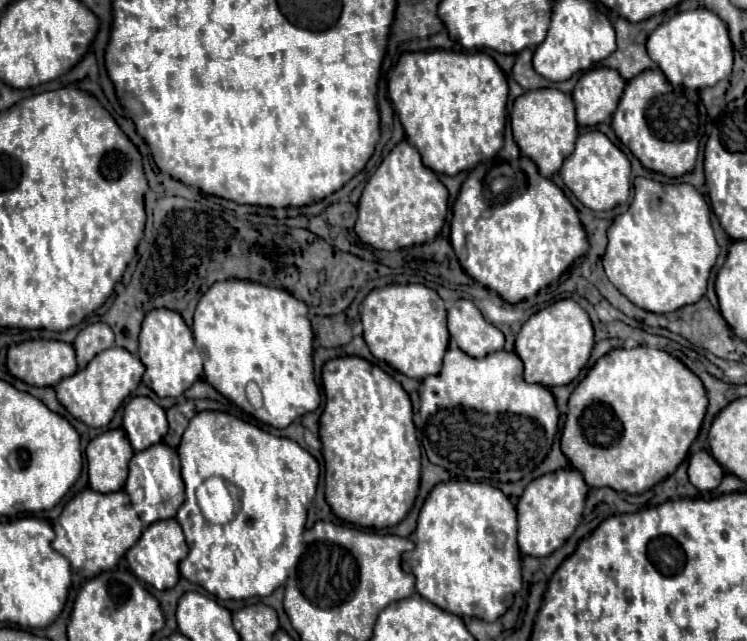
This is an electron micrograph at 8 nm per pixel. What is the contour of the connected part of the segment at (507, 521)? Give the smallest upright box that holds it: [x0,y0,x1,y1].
[402,480,522,622]

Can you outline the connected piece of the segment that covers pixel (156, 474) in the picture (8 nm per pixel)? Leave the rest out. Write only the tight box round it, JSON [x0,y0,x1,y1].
[124,442,184,526]

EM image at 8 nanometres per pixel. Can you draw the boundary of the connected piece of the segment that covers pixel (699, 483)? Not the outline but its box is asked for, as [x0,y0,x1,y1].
[688,450,724,494]

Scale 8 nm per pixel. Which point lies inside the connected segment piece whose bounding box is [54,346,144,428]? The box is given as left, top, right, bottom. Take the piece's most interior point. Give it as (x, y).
(93, 395)

